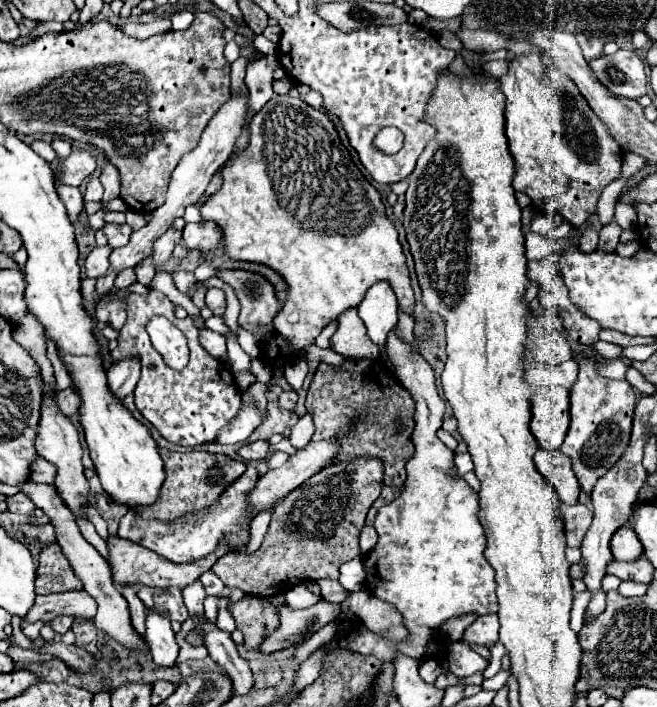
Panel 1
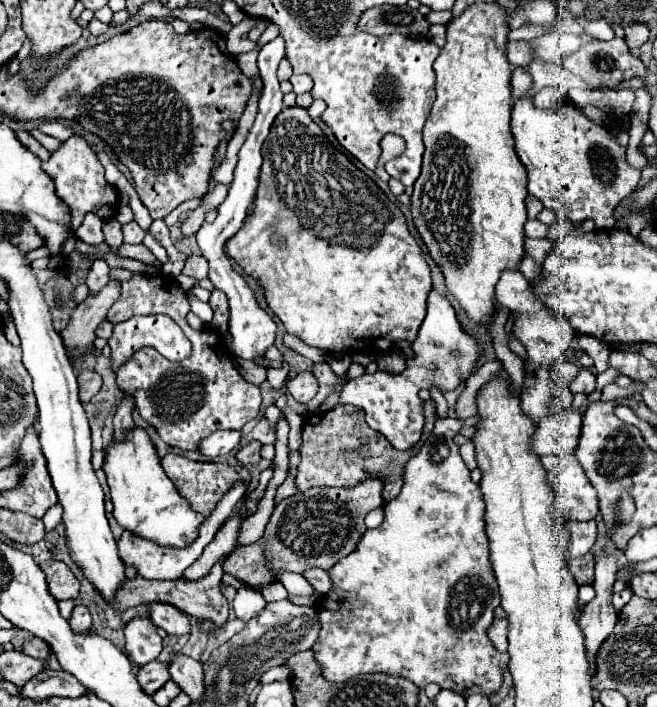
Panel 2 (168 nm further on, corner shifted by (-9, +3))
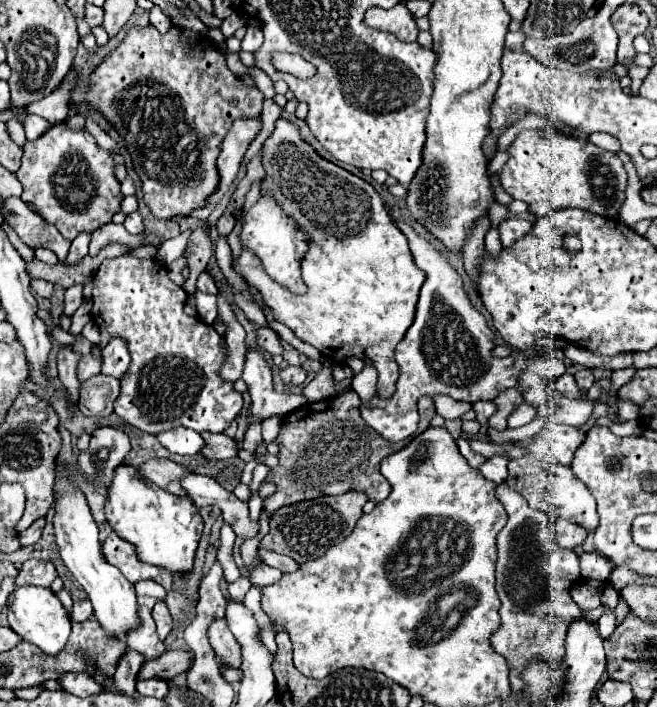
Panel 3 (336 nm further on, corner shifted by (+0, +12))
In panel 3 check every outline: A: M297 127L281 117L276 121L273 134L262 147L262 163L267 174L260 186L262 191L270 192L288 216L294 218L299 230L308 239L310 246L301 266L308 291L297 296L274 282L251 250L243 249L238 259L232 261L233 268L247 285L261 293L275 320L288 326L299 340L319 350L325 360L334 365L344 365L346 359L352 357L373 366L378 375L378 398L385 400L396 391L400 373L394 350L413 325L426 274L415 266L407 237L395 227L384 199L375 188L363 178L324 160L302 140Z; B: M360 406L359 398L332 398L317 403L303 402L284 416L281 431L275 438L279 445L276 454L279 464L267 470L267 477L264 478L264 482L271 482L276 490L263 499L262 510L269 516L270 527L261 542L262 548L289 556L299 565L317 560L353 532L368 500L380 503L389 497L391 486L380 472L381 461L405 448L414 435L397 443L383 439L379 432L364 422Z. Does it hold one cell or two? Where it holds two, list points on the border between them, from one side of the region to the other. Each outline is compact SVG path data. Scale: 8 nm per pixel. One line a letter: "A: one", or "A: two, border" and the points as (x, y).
A: one
B: two, border (368, 499), (362, 491), (351, 489), (338, 495), (323, 495), (283, 505), (271, 519)

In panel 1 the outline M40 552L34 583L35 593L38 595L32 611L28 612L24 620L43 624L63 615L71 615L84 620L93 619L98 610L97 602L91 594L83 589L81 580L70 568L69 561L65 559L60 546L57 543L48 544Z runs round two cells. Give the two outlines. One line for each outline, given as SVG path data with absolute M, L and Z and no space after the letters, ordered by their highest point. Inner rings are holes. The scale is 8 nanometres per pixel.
M57 543L42 548L36 568L35 593L55 594L83 589L79 577L70 568L69 561Z
M78 589L69 592L37 595L32 611L28 612L25 621L40 624L50 622L55 617L71 615L75 618L93 619L98 605L86 590Z

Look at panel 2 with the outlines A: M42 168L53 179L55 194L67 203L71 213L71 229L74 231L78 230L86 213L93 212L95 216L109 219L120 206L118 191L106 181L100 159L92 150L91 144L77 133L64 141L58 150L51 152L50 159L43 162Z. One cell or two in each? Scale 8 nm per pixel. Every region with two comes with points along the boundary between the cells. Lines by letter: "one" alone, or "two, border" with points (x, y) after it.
A: one

